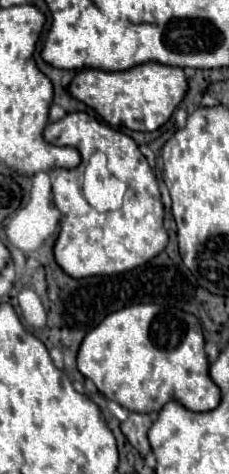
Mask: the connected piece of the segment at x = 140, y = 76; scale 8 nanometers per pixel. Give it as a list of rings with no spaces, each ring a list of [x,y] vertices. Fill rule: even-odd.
[[[148,62],[122,72],[84,68],[72,78],[68,92],[76,100],[96,110],[114,128],[152,132],[172,116],[174,108],[186,94],[186,86],[186,74],[180,68]]]

